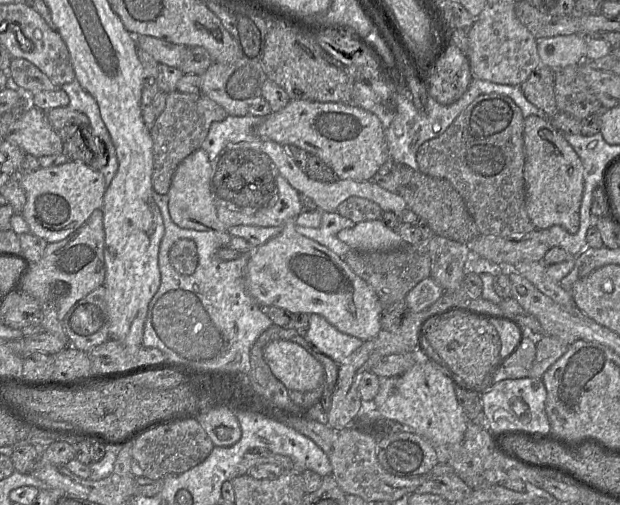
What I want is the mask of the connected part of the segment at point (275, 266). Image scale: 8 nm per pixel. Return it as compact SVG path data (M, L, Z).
M289 220L282 232L259 246L251 249L245 269L245 287L248 294L261 306L275 306L292 313L320 314L339 331L363 341L375 337L381 330L383 306L375 290L356 275L342 257L324 245L307 238L294 229L295 221Z

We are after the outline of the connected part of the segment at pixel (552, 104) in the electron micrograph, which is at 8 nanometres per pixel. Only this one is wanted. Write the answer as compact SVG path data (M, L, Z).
M540 65L520 85L520 89L527 100L544 111L548 117L552 117L558 112L554 82L555 71L549 67Z

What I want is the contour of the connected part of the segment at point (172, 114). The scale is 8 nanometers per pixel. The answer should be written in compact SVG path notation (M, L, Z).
M170 92L161 115L150 127L153 140L152 188L160 195L168 195L173 175L178 165L189 155L199 150L213 122L221 122L227 112L203 93Z

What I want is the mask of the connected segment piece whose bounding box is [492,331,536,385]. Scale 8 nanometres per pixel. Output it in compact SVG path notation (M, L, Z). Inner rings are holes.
M526 331L517 349L496 370L492 385L503 380L526 378L536 356L536 338Z

